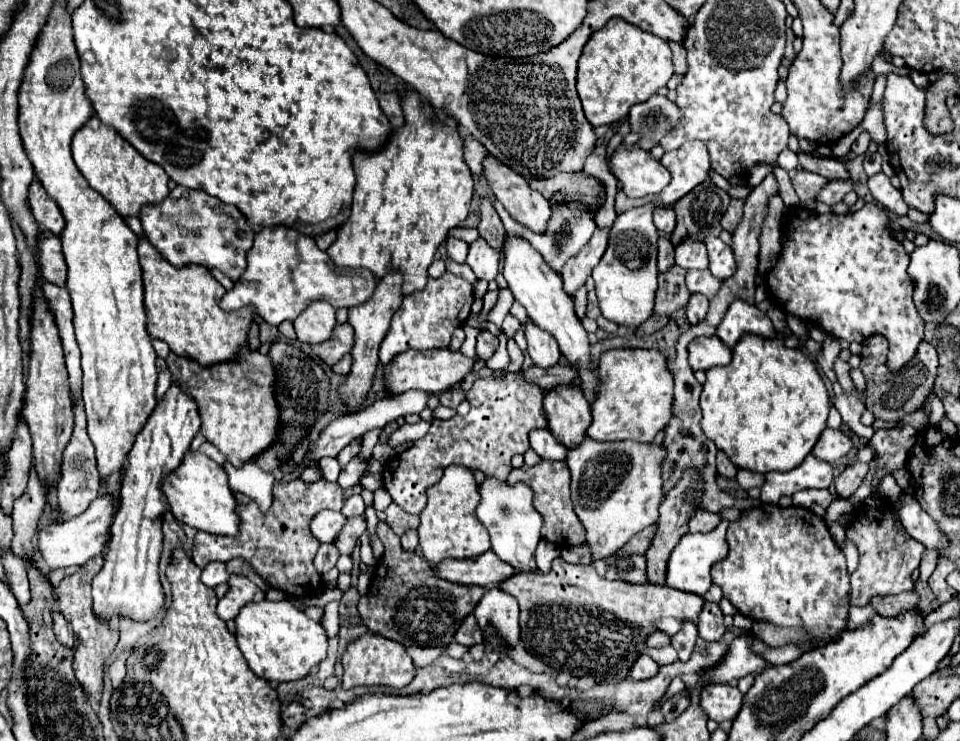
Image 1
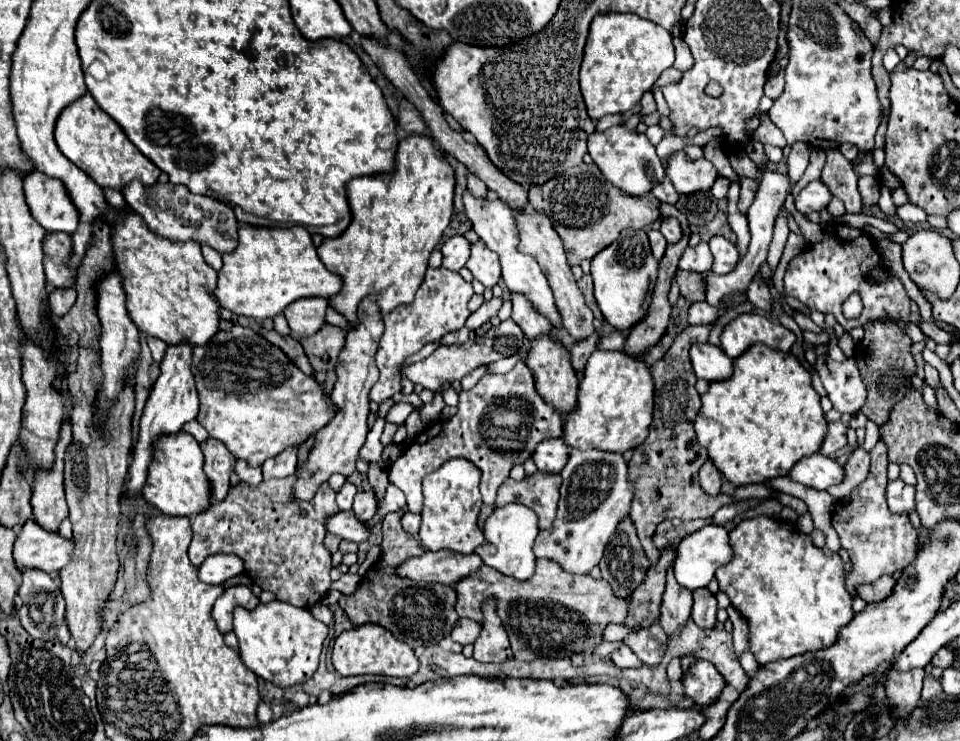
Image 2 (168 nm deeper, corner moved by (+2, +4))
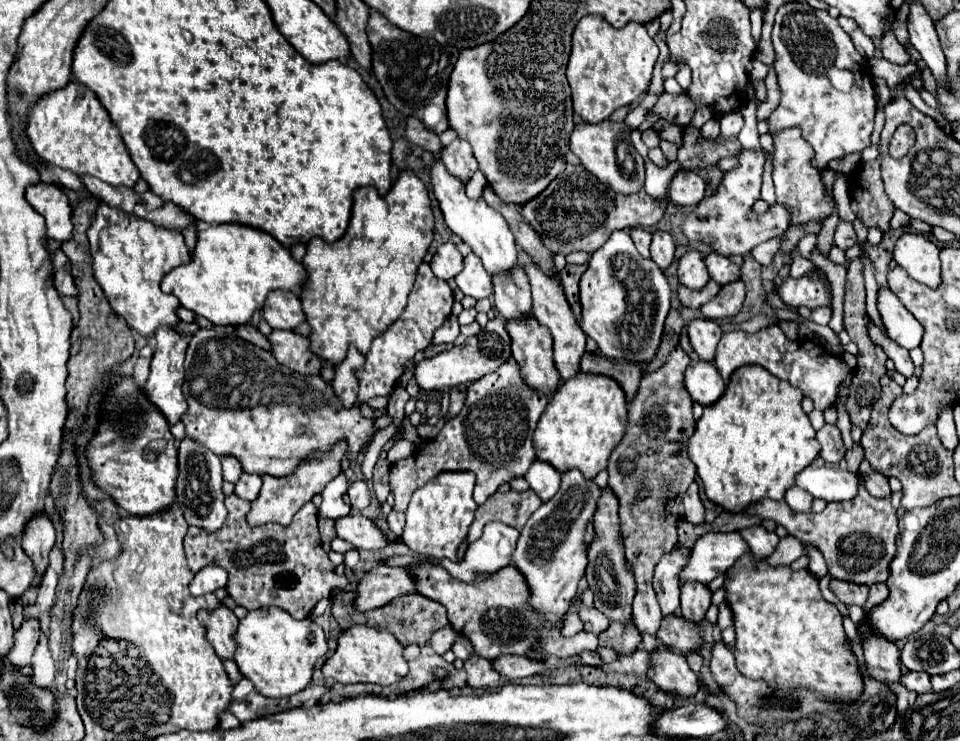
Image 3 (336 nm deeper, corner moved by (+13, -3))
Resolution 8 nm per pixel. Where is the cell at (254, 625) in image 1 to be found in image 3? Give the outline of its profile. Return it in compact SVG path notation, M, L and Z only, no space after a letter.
M275 606L251 610L239 620L239 628L233 638L237 642L233 658L241 674L253 682L257 692L269 698L293 696L303 690L311 682L315 660L327 652L327 640L321 626L317 626L311 618L295 620Z

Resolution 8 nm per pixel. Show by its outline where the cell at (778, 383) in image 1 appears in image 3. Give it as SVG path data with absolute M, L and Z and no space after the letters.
M693 360L685 370L685 386L695 402L707 406L703 410L703 416L695 424L695 432L689 438L689 458L697 466L697 476L705 486L707 498L723 506L725 510L741 512L751 502L757 502L761 498L781 500L785 490L795 484L795 474L799 474L817 458L821 444L815 438L815 430L809 422L809 416L801 408L803 392L791 386L789 382L773 378L769 370L757 364L741 366L737 368L737 372L733 372L725 388L725 380L721 378L713 362Z

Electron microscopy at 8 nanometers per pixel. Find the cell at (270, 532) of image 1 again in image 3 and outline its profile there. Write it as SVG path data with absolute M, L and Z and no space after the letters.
M237 494L225 496L225 506L229 516L219 530L207 532L203 528L189 526L185 536L185 556L191 572L199 572L211 562L223 566L229 572L227 592L239 606L245 606L247 610L277 606L293 618L303 620L321 598L329 598L333 588L347 588L347 578L333 572L335 566L323 552L317 532L319 514L313 502L307 502L289 526L249 526L247 514L251 510L251 502L239 500Z

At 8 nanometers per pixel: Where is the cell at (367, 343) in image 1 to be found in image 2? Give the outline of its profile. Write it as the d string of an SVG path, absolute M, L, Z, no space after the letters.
M366 297L360 307L358 307L358 315L360 315L360 325L356 329L350 329L350 333L346 335L346 345L338 357L336 363L336 385L332 391L332 401L338 405L338 413L336 417L316 433L314 437L314 445L310 447L308 459L302 467L296 469L296 485L292 487L294 497L300 501L308 501L316 495L318 487L334 473L342 473L344 477L352 475L356 471L356 459L358 459L358 451L362 449L366 435L368 435L368 415L370 415L370 399L368 393L372 389L372 385L378 381L378 369L374 363L374 355L378 349L378 341L384 333L384 323L382 323L382 315L378 311L378 305L372 297Z

